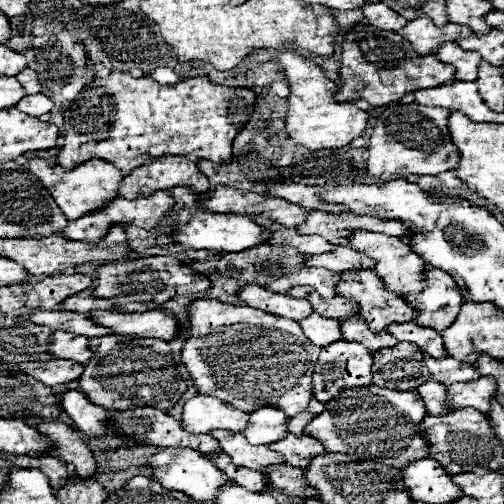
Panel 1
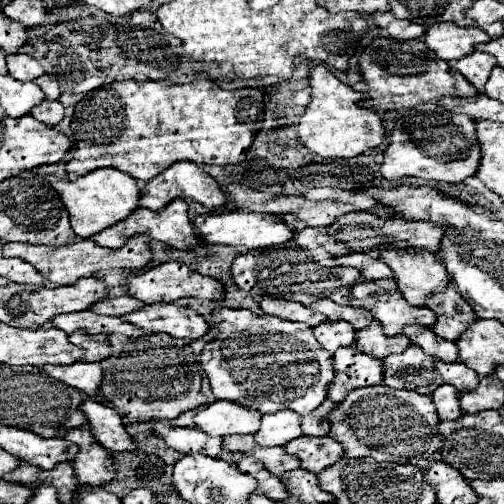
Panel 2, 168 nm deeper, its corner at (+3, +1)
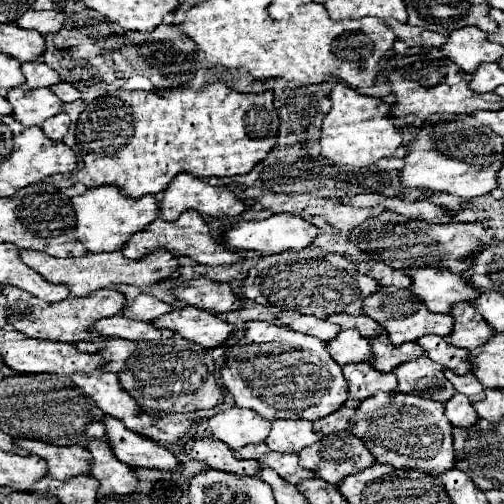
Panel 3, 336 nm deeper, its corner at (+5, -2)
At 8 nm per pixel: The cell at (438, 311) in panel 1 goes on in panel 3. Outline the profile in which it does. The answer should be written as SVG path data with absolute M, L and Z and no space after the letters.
M459 302L449 312L453 316L453 330L447 336L447 342L459 348L473 350L489 340L495 330L471 308L469 302Z

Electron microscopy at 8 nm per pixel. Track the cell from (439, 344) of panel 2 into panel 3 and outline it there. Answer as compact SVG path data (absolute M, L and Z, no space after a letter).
M421 336L417 344L425 350L425 354L433 360L443 364L455 374L469 372L469 350L465 348L455 348L453 344L447 344L445 338L441 336Z

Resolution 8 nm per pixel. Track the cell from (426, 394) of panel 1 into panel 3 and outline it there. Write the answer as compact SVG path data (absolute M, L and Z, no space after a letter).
M453 394L451 400L445 402L445 416L453 426L467 428L477 422L479 416L475 416L475 410L471 408L471 402L463 394Z

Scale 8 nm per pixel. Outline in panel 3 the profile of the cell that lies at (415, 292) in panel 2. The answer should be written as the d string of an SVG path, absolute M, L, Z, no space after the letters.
M433 266L405 268L403 272L413 280L411 292L427 306L429 312L447 314L455 302L475 300L475 290L461 274Z

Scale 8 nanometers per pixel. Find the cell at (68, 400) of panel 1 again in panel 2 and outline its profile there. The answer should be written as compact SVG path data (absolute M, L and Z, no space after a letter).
M87 399L81 405L81 411L89 419L91 433L95 437L95 441L101 443L105 449L117 451L117 453L137 449L133 437L127 433L125 425L121 421L121 415L113 407L99 403L95 399Z

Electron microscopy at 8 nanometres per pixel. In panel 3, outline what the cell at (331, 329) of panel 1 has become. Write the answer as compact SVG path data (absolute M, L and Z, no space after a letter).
M341 330L333 340L327 342L327 350L331 358L337 364L349 364L349 362L367 362L371 360L371 346L369 340L365 340L355 330Z

